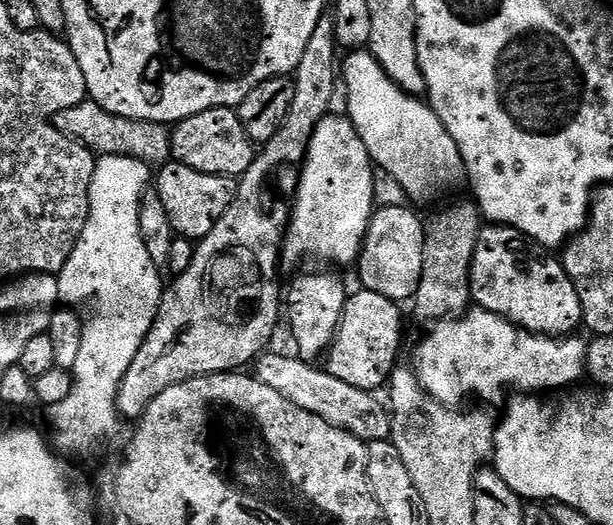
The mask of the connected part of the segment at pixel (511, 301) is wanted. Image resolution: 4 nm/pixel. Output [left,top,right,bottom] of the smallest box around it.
[471,223,583,337]

